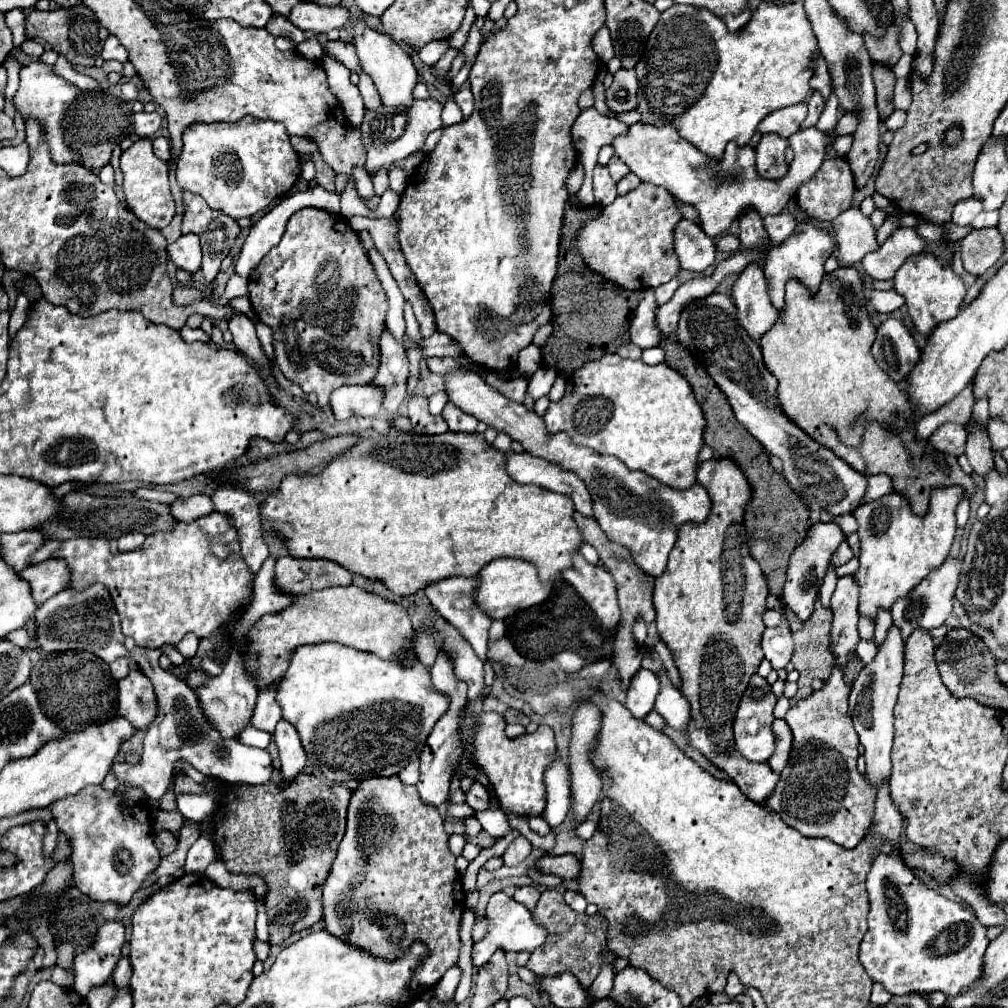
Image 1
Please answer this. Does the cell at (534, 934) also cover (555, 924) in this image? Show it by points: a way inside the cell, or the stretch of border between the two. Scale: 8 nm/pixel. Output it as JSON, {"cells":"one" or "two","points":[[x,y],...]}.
{"cells":"two","points":[[531,954],[536,949],[542,948],[542,945],[546,944],[546,939],[548,936],[546,928],[543,925],[540,925],[534,919],[533,912]]}

